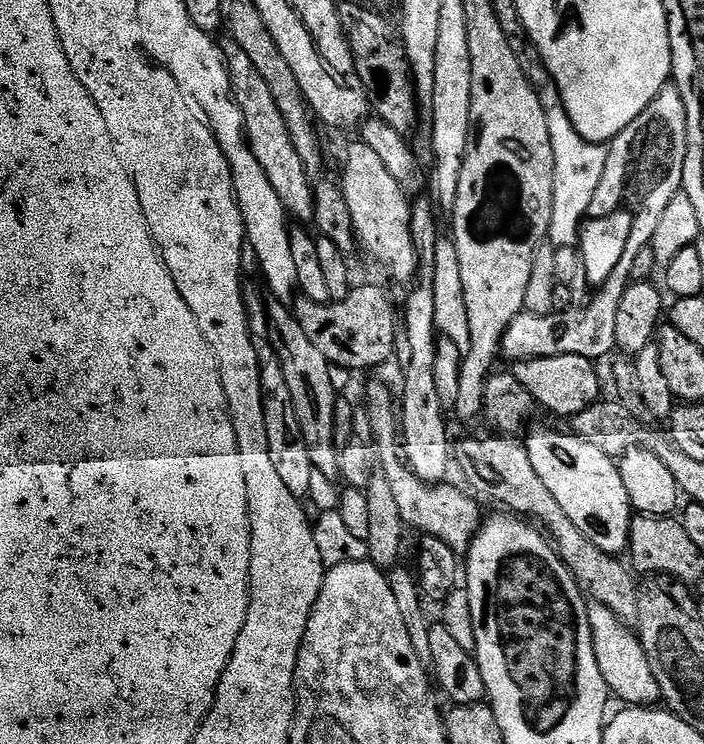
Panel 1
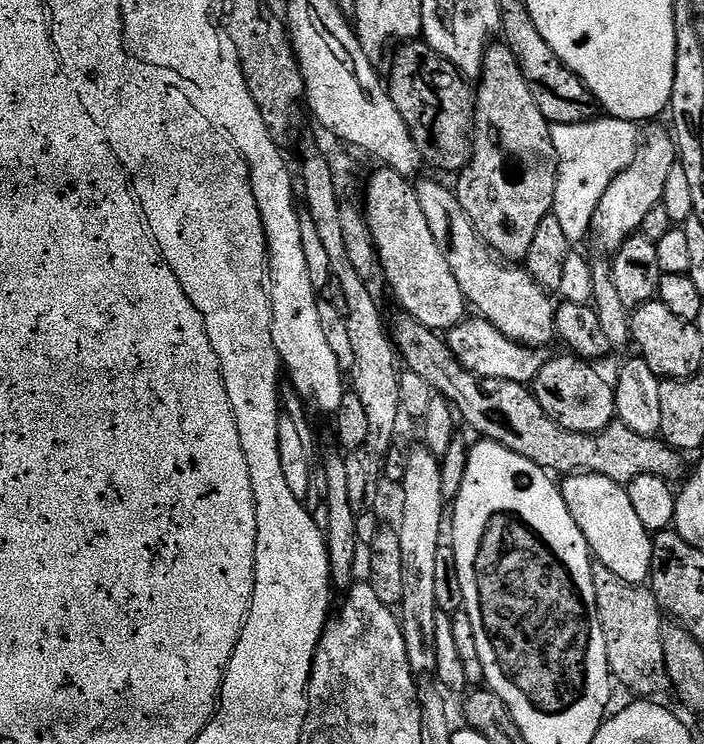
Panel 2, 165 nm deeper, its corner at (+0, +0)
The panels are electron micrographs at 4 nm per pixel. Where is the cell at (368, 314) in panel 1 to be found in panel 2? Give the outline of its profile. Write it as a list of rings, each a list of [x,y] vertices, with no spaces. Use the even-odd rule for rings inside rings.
[[[402,316],[396,326],[392,328],[393,343],[397,347],[399,355],[403,358],[407,371],[421,376],[433,393],[444,397],[455,408],[457,415],[476,432],[475,435],[498,442],[507,449],[521,454],[522,457],[530,459],[547,472],[560,472],[559,475],[577,475],[587,473],[598,473],[599,476],[610,478],[619,484],[627,485],[634,478],[643,476],[660,476],[669,482],[675,481],[675,476],[683,470],[684,464],[681,453],[665,444],[663,439],[656,436],[643,436],[635,434],[628,426],[619,420],[615,420],[608,428],[595,435],[583,435],[581,432],[566,431],[560,424],[552,419],[542,410],[535,393],[527,386],[504,379],[483,379],[473,372],[466,370],[454,358],[447,341],[431,328],[422,326],[409,316]]]

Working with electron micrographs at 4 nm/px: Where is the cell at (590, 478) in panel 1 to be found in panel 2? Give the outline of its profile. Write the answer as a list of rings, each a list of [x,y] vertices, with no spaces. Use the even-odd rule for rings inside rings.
[[[587,473],[565,475],[559,490],[593,557],[606,570],[614,570],[622,582],[643,585],[652,575],[652,536],[630,506],[627,487],[598,473]]]

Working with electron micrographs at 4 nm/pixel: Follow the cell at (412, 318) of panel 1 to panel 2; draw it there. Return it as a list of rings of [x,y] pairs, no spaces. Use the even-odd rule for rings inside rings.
[[[417,446],[408,456],[408,461],[404,464],[404,509],[400,512],[400,524],[398,523],[398,531],[400,533],[400,541],[402,542],[402,602],[398,605],[398,616],[400,621],[400,629],[404,632],[406,638],[406,658],[410,658],[410,670],[418,678],[424,676],[431,677],[435,673],[438,666],[438,645],[437,645],[437,623],[438,623],[438,601],[434,587],[434,577],[437,570],[437,554],[442,539],[440,535],[446,532],[446,502],[442,498],[442,474],[440,473],[440,460],[433,456],[432,451],[423,446]]]

